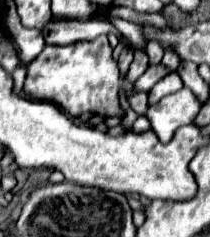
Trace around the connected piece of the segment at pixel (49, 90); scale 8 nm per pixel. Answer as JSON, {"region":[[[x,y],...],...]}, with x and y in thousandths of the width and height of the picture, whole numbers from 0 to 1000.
{"region":[[[510,152],[338,194],[214,194],[214,211],[129,278],[110,380],[129,405],[271,439],[329,489],[376,489],[405,473],[548,489],[586,473],[567,439],[567,371],[586,371],[614,456],[681,489],[700,464],[700,388],[633,388],[633,354],[595,329],[567,329],[567,287],[529,228],[538,211]]]}

